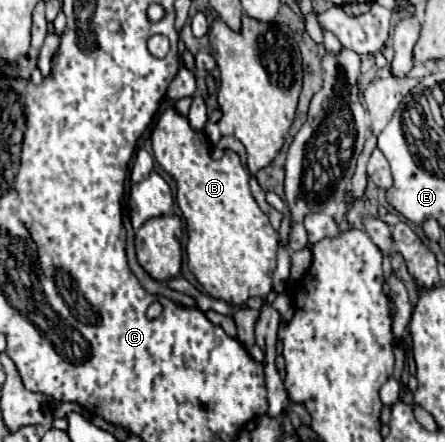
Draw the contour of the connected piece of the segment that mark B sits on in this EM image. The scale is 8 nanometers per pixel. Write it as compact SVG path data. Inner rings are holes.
M173 109L163 111L157 119L157 125L151 133L151 143L157 163L177 181L177 203L187 221L189 235L185 251L195 279L211 297L223 299L231 305L243 305L249 297L267 297L267 293L273 289L271 279L277 265L279 233L271 227L267 215L255 203L249 189L249 173L241 165L239 157L233 151L225 151L219 161L211 159L211 145L205 133L193 131L187 117L181 117Z

